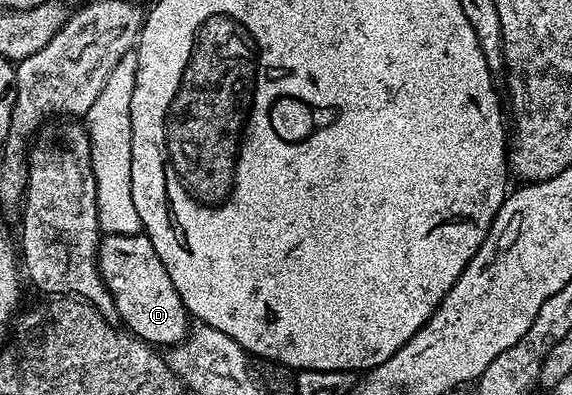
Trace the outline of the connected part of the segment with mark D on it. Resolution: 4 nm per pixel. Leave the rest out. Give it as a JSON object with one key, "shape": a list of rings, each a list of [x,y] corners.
{"shape":[[[144,232],[102,236],[97,266],[111,299],[115,299],[121,325],[133,336],[154,347],[172,347],[189,336],[189,312],[183,299],[179,299],[179,291],[175,291],[175,283],[171,283],[171,275],[167,275],[167,267],[163,267],[163,259],[155,255],[155,247],[151,247],[151,239]]]}

